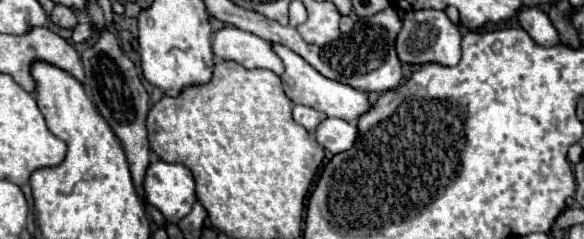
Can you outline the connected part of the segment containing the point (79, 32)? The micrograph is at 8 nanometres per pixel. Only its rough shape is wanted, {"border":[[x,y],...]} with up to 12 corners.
{"border":[[79,24],[73,30],[73,42],[85,42],[95,32],[95,24]]}

